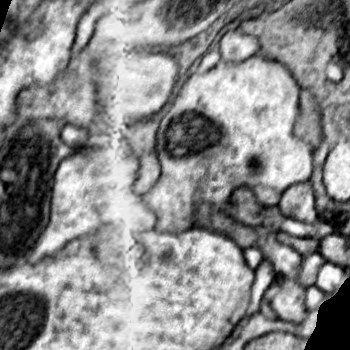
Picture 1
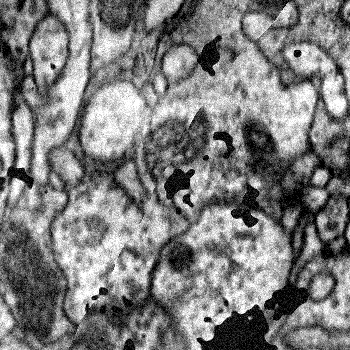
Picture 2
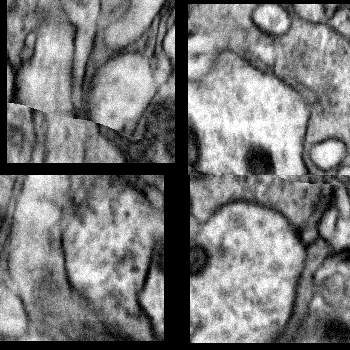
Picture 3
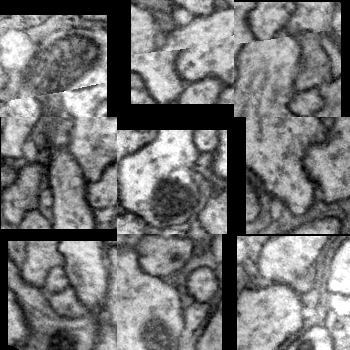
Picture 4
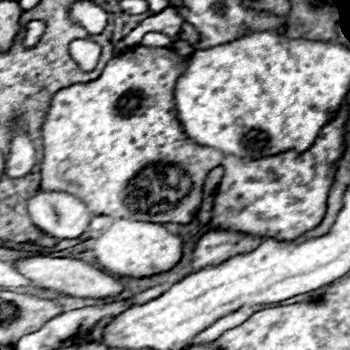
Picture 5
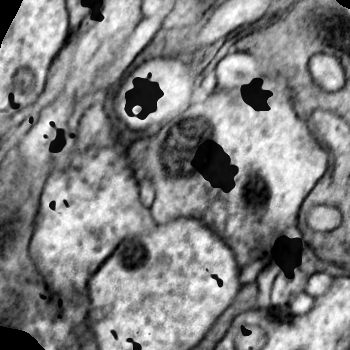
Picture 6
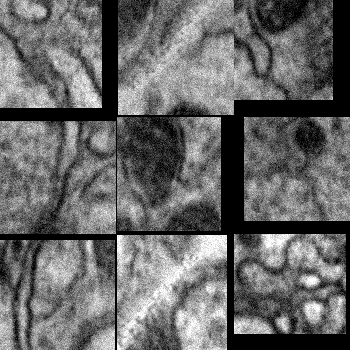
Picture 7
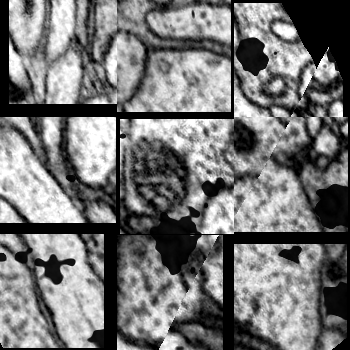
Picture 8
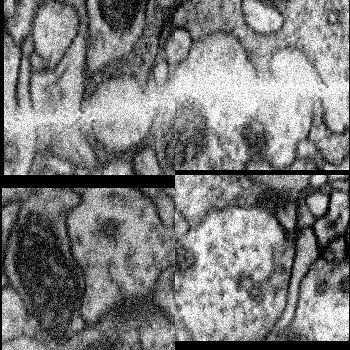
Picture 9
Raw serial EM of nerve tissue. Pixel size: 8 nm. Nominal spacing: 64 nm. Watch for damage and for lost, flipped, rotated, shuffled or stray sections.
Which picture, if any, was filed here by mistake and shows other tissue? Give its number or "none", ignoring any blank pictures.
4

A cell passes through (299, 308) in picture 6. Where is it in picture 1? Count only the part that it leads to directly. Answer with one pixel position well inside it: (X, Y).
(315, 299)

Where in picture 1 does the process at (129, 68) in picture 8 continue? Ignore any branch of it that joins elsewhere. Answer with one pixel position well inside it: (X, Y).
(236, 45)

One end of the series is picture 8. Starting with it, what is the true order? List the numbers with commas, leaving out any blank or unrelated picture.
8, 5, 3, 6, 2, 9, 7, 1

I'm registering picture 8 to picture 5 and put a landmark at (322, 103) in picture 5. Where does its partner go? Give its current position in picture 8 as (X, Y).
(262, 316)

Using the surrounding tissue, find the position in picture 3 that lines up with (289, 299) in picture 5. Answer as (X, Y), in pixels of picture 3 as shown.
(12, 212)

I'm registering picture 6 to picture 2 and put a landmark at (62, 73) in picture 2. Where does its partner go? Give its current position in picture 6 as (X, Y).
(125, 29)

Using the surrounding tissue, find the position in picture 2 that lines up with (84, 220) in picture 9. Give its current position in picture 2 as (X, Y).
(68, 218)

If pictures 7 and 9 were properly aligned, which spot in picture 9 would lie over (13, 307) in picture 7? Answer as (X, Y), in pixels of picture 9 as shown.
(16, 62)

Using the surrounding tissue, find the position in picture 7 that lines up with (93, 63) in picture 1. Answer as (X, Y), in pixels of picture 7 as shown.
(42, 342)

